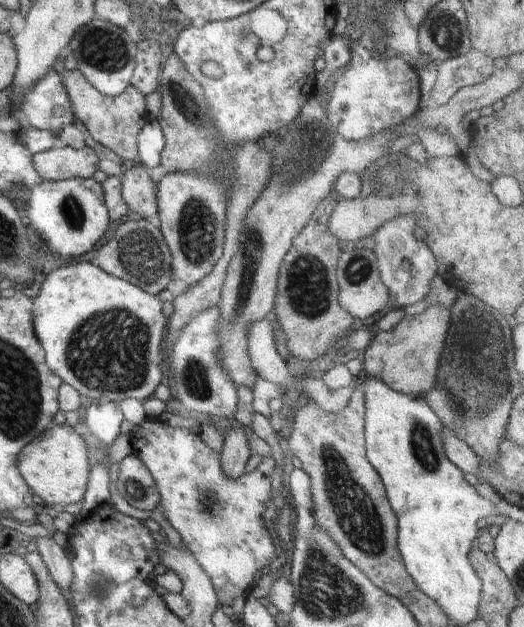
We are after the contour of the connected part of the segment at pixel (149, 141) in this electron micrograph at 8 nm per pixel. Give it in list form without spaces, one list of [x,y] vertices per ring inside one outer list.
[[[157,120],[146,121],[136,135],[140,164],[145,168],[155,168],[160,164],[160,153],[164,149],[164,135]]]

